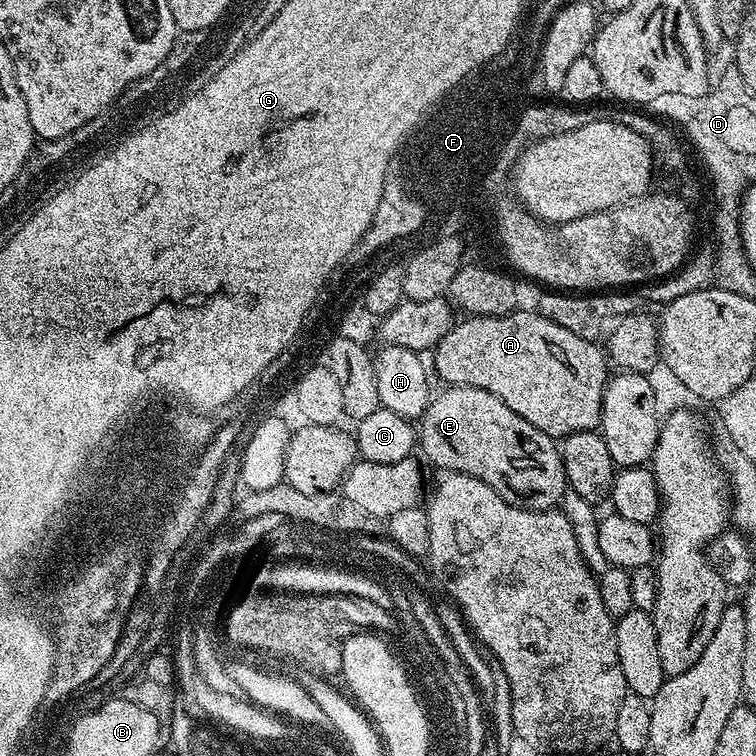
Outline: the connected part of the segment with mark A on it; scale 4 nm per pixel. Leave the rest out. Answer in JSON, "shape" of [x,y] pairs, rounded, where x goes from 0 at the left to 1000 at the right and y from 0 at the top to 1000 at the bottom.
{"shape":[[[679,410],[671,418],[619,418],[614,425],[599,427],[598,434],[591,442],[581,450],[570,467],[571,481],[577,485],[577,492],[589,504],[593,511],[610,513],[611,511],[622,511],[623,513],[636,513],[648,521],[653,521],[653,526],[664,526],[664,532],[669,532],[669,537],[675,537],[675,542],[680,542],[680,548],[685,548],[685,553],[696,553],[696,558],[701,558],[701,563],[706,563],[712,569],[717,569],[717,574],[731,579],[745,579],[759,574],[761,571],[787,571],[794,565],[794,544],[796,542],[796,526],[799,525],[799,513],[804,509],[807,501],[806,478],[802,475],[802,466],[798,459],[794,460],[787,448],[776,444],[766,444],[755,437],[749,437],[745,431],[728,425],[725,421],[714,418],[709,410],[702,413],[688,413],[689,410]]]}

